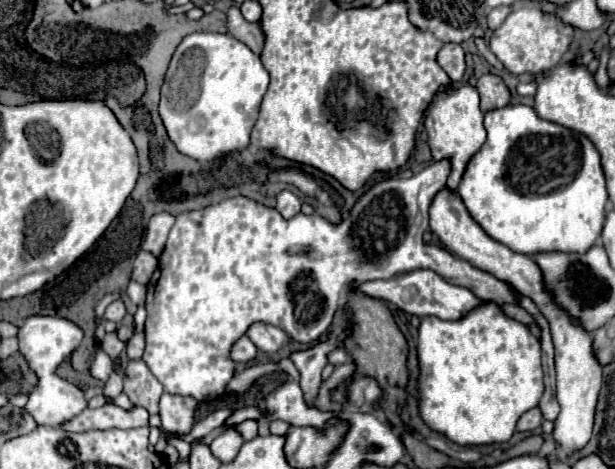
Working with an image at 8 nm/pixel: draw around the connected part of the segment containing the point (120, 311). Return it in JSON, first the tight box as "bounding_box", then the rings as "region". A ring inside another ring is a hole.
{"bounding_box":[104,300,126,324],"region":[[[116,300],[116,302],[112,302],[112,304],[106,308],[106,312],[104,312],[104,320],[112,320],[112,322],[118,324],[118,322],[124,318],[124,314],[126,314],[124,302],[122,302],[122,300]]]}

